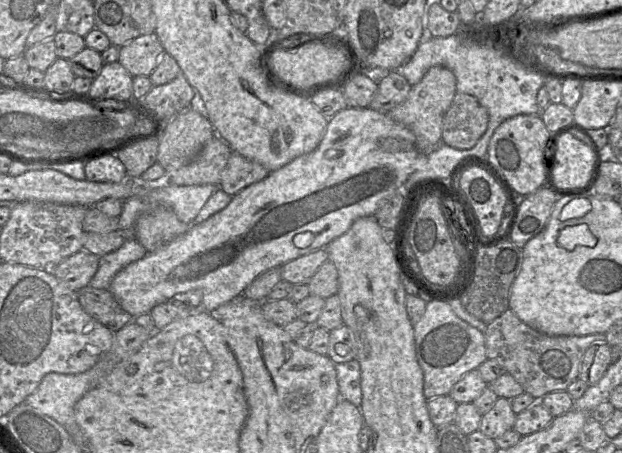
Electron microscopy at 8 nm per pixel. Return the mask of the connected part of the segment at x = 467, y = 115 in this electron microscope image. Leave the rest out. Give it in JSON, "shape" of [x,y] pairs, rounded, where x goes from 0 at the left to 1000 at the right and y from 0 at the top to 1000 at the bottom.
{"shape":[[[733,205],[712,260],[709,311],[733,329],[757,329],[783,287],[785,269],[785,245],[765,214]]]}

